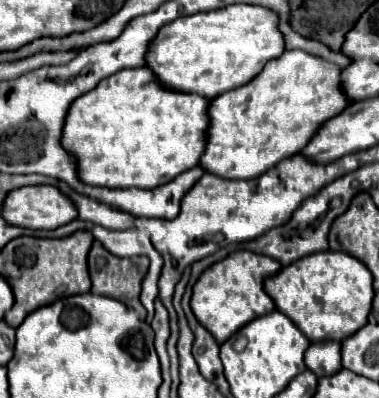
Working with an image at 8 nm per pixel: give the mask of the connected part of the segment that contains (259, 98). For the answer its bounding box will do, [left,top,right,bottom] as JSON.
[200,50,354,180]

